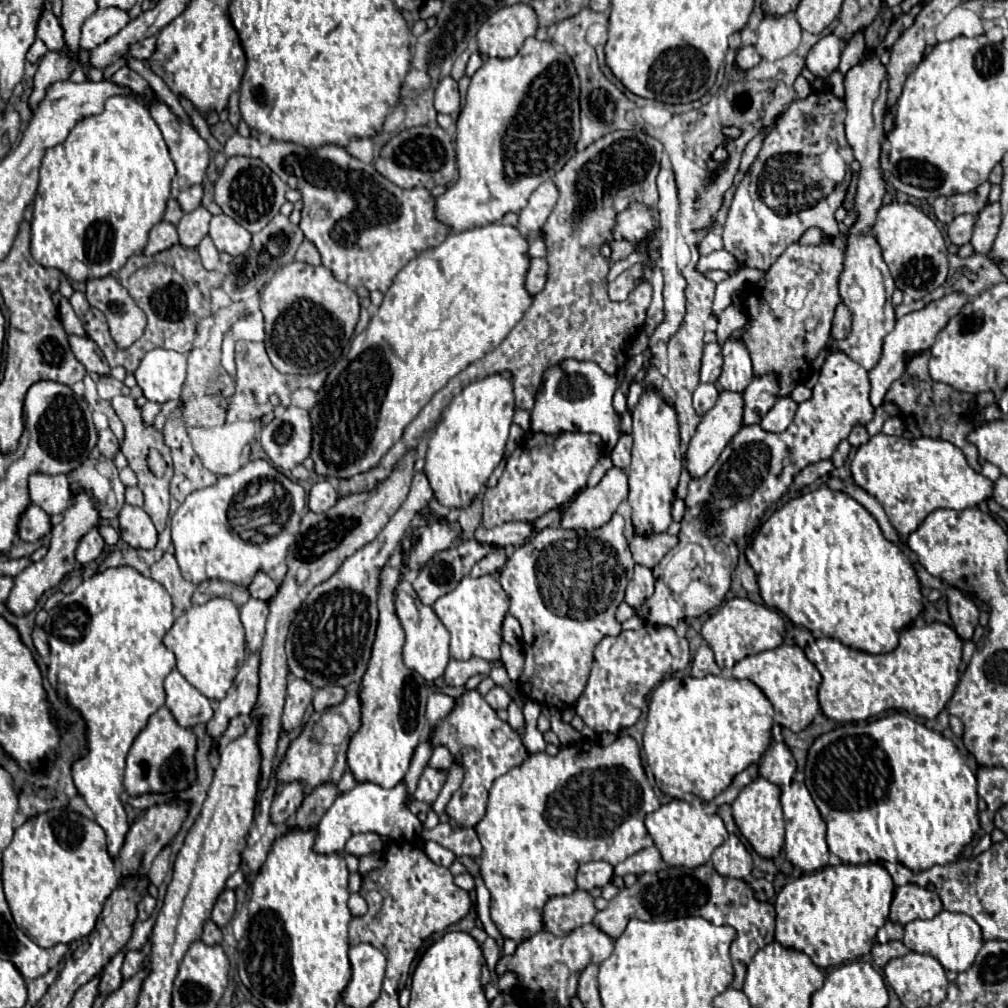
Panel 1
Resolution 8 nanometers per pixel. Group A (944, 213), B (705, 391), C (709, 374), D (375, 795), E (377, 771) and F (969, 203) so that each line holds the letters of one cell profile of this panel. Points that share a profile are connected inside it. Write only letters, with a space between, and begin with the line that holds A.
A F
B
C
D
E

